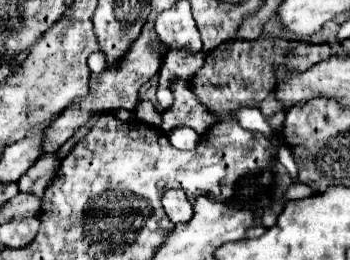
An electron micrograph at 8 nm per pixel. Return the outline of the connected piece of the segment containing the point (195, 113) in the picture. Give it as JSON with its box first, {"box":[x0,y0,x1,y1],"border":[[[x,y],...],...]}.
{"box":[162,81,218,133],"border":[[[174,81],[174,105],[162,113],[162,131],[170,131],[178,125],[188,125],[196,133],[204,133],[210,125],[214,125],[218,119],[214,113],[206,111],[206,105],[202,105],[192,93],[190,87],[186,87],[184,81]]]}

